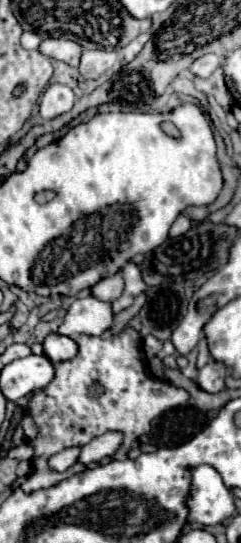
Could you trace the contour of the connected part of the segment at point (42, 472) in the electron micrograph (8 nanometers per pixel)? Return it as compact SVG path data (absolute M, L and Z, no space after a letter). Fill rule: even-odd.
M127 328L111 338L79 334L73 340L79 346L77 356L55 366L57 374L53 382L49 382L43 392L31 398L29 414L21 422L29 444L35 448L33 474L29 474L27 480L21 484L21 490L25 490L25 494L45 490L85 470L83 464L73 464L63 474L51 472L47 466L49 456L69 446L83 446L95 436L101 436L109 430L121 430L125 434L125 442L113 458L125 460L131 444L139 436L151 433L151 421L161 417L168 410L185 407L189 400L189 394L185 390L173 386L173 392L163 392L165 382L149 380L147 362L141 348L141 334L137 330ZM93 384L99 384L103 388L103 394L93 396Z

